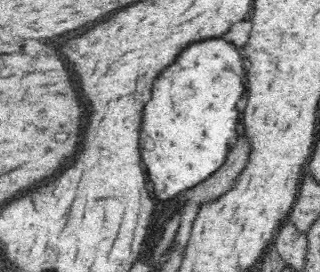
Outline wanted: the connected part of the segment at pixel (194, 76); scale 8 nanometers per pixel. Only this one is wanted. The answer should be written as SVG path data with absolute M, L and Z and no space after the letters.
M219 37L197 41L183 49L181 57L153 83L153 97L145 105L141 125L142 161L154 183L152 194L159 199L179 193L209 178L237 139L237 102L243 93L243 53Z

